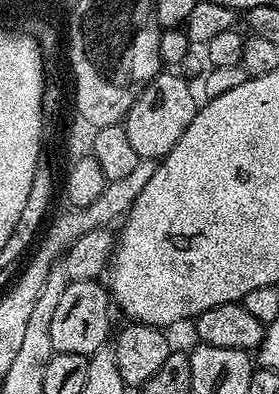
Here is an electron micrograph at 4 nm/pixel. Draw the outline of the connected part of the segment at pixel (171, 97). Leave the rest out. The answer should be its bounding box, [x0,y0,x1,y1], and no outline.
[124,70,199,161]

